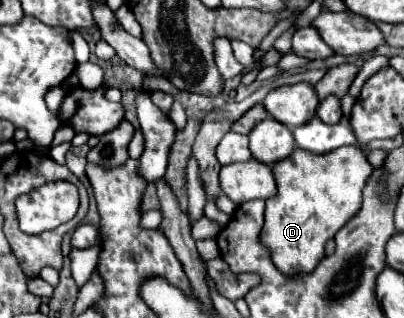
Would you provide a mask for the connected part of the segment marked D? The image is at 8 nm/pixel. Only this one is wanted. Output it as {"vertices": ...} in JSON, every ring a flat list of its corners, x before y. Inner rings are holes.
{"vertices":[[340,147,326,155,312,155,304,153,302,149,294,149,290,157,284,161,278,161,272,169,278,193,270,199,266,199,266,213,264,213,264,227,260,233,260,245,264,245,270,251,272,263,280,273,286,277,296,277,302,273,312,273,320,259,324,257,324,245,328,239,332,239,360,209,362,205,362,189,368,183,368,177,372,175,374,167,368,163,366,155,358,147]]}

